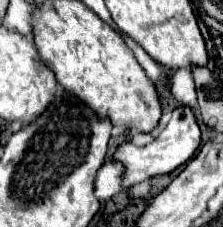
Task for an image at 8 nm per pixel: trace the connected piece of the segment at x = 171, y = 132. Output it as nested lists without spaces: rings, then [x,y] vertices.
[[[175,108],[169,124],[153,138],[153,142],[149,142],[145,146],[135,146],[131,142],[123,142],[115,150],[113,158],[117,162],[123,160],[123,166],[127,166],[127,174],[123,176],[123,188],[131,188],[133,184],[143,182],[157,174],[173,172],[177,166],[189,162],[195,156],[199,144],[201,144],[201,128],[199,128],[199,122],[197,122],[193,110],[191,108]]]

